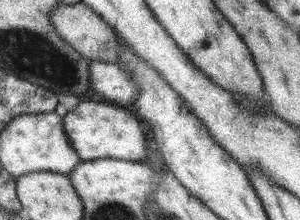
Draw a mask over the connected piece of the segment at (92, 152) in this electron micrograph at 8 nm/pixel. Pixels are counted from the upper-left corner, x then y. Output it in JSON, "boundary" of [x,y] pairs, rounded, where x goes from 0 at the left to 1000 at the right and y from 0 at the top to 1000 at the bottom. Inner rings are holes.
{"boundary":[[[250,464],[230,473],[227,509],[210,527],[210,605],[230,641],[230,659],[243,668],[257,714],[270,732],[297,732],[320,723],[380,723],[423,732],[473,732],[483,727],[483,600],[470,591],[463,532],[417,509],[417,491],[397,491],[390,473],[363,473],[363,464]]]}

